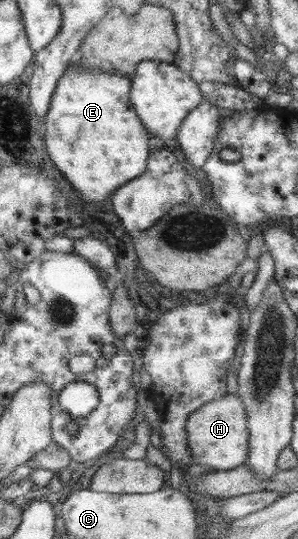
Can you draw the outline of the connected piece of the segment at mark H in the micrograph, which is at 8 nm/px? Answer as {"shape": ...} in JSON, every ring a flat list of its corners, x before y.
{"shape":[[237,393,214,400,190,415,187,422,188,444,194,463,205,464,216,471,242,467,251,447,247,409]]}

